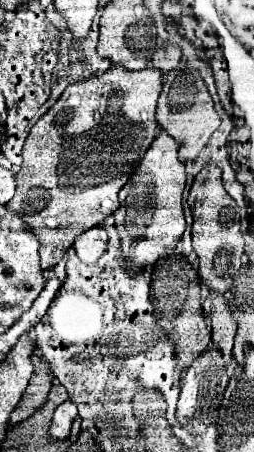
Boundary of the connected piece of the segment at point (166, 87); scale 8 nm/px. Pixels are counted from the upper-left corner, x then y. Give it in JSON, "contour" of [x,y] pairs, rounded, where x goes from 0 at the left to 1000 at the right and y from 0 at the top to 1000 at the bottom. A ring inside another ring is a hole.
{"contour":[[[713,150],[673,155],[642,168],[642,204],[618,226],[618,274],[642,292],[657,292],[681,310],[705,314],[705,345],[720,358],[760,358],[776,341],[807,327],[831,296],[870,274],[862,252],[839,239],[839,221],[783,168],[776,155]]]}

